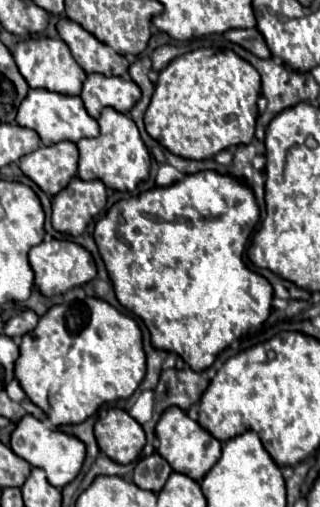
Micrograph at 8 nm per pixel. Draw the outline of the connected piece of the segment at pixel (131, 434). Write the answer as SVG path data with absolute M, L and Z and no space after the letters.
M109 409L95 423L95 439L99 449L119 465L133 463L143 447L143 427L123 409Z

